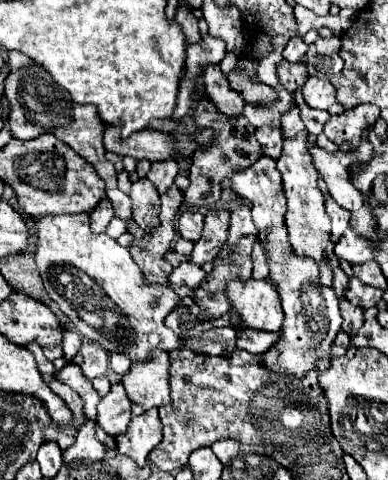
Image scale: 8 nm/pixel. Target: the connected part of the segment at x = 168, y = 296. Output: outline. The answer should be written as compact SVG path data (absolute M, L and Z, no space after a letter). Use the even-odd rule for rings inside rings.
M86 212L74 216L46 214L30 220L34 222L34 258L44 282L44 290L74 322L82 338L102 344L108 352L124 352L132 362L148 360L152 356L152 350L168 352L180 346L188 346L198 354L226 358L234 352L236 332L230 326L212 328L200 338L180 338L170 328L166 328L162 320L180 302L178 294L170 286L146 286L142 280L142 270L134 264L128 248L120 246L104 232L94 234L90 230L90 220ZM106 300L112 300L116 314L106 312ZM152 302L158 302L158 306L152 308Z

